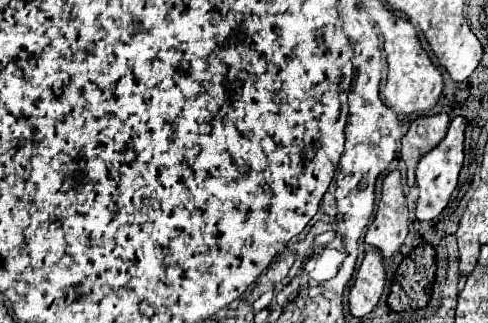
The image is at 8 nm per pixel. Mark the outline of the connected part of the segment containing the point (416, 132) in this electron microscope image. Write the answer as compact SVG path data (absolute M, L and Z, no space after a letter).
M447 114L421 116L421 118L415 118L413 124L409 126L407 134L403 136L403 144L401 144L401 156L407 164L407 184L409 186L415 184L415 168L417 168L419 158L441 142L447 128L449 128Z

